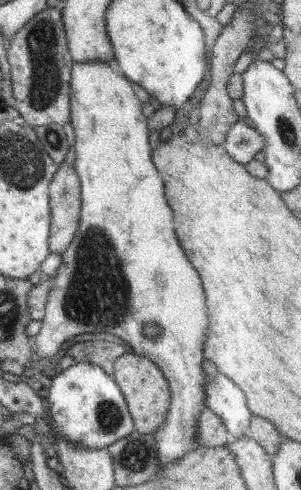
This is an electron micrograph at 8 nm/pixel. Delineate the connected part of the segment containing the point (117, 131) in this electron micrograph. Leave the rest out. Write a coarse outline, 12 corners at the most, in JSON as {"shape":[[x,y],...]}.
{"shape":[[76,63],[84,216],[32,350],[122,338],[171,387],[159,468],[195,448],[208,326],[146,116]]}

